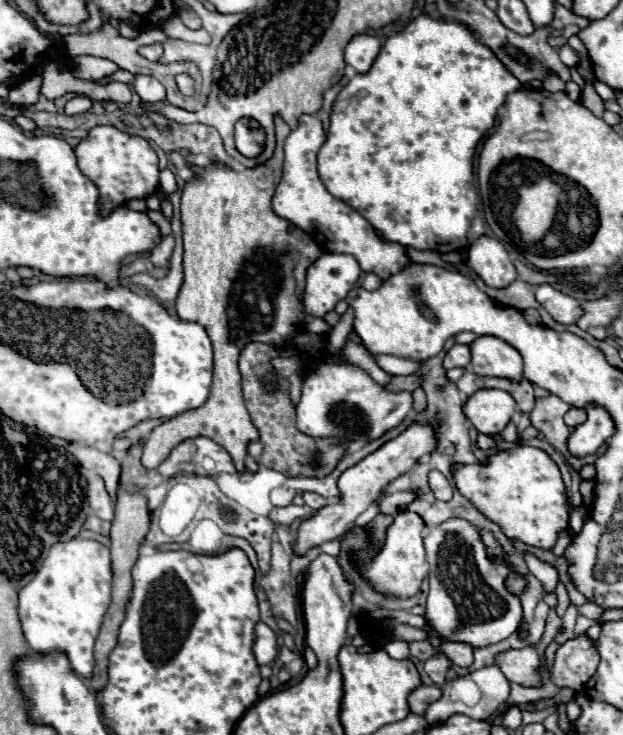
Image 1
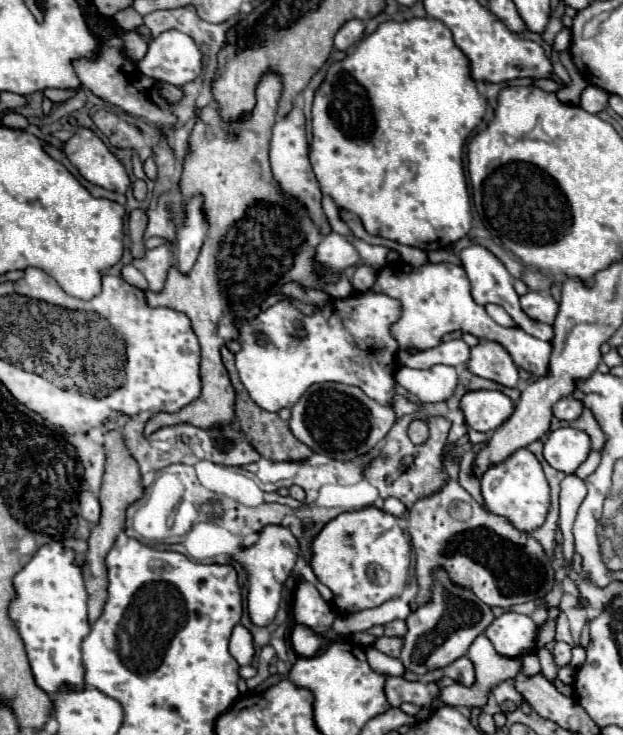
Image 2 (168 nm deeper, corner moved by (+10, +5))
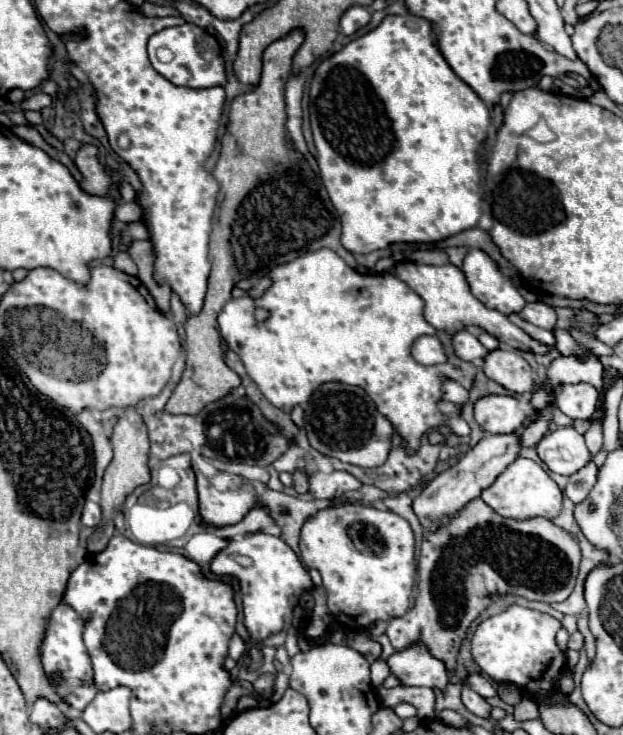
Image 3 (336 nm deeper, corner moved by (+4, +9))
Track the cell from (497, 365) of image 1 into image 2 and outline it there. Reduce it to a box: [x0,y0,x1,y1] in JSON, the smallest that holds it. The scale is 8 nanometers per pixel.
[468,340,518,386]

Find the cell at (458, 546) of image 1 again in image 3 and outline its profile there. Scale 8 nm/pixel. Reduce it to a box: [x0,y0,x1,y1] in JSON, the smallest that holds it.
[388,644,448,692]

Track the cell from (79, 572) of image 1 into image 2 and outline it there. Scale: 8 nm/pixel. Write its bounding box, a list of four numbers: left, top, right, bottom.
[10,542,90,694]

